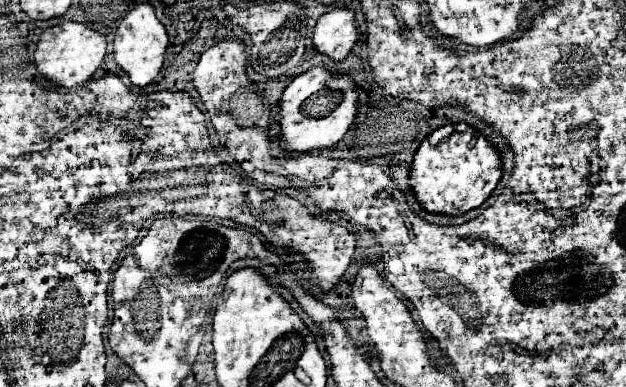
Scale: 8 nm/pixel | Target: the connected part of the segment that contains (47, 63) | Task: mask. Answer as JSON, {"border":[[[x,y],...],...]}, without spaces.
{"border":[[[62,21],[54,27],[48,27],[38,41],[34,61],[38,71],[62,87],[80,87],[92,79],[94,71],[100,67],[106,55],[106,39],[102,33],[78,23],[78,21]]]}

